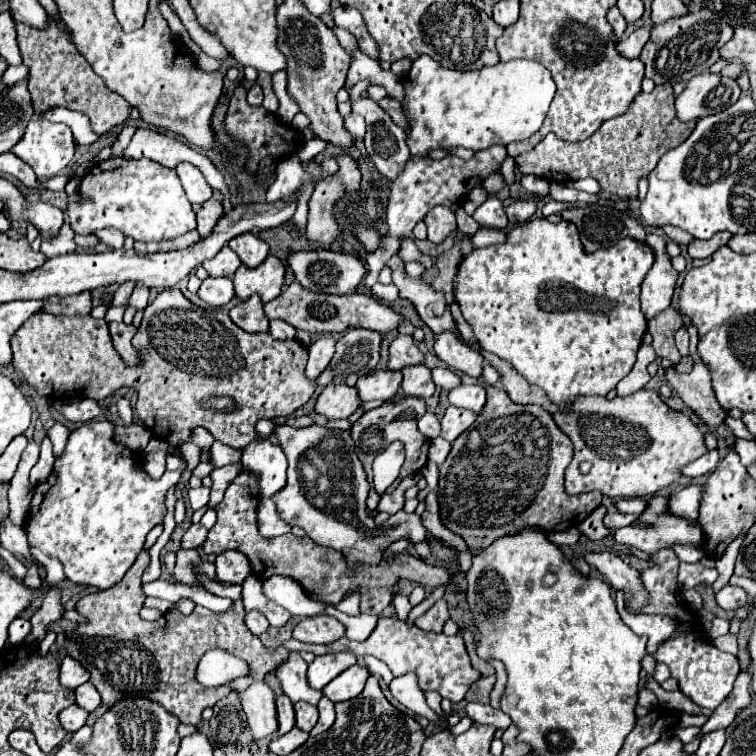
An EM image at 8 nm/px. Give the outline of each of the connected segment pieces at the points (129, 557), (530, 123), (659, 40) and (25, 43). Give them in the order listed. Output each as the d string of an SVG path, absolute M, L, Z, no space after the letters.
M93 420L83 424L81 428L69 434L69 442L65 454L55 460L55 468L47 482L39 484L45 488L43 500L37 508L37 488L31 502L31 512L25 522L25 532L31 546L37 546L45 554L59 558L65 568L65 578L73 584L95 586L99 590L111 588L119 580L123 580L125 572L133 566L137 554L143 550L145 536L151 528L163 522L167 508L165 508L165 492L169 486L177 484L182 471L166 471L158 480L153 480L145 472L137 472L137 454L123 448L113 440L113 424L107 420Z
M419 56L413 62L403 84L407 92L405 114L411 126L411 130L407 132L407 146L413 156L427 156L431 148L463 146L469 150L485 150L495 144L527 140L541 128L555 94L555 82L551 78L551 72L543 64L533 60L509 60L499 62L497 66L485 66L475 72L459 72L441 66L429 56Z
M701 8L687 16L671 18L665 24L653 26L649 42L643 46L639 60L645 64L645 76L655 84L689 82L693 76L707 72L719 60L719 48L731 40L733 26L723 22L717 12Z
M49 16L47 28L31 28L25 24L17 24L17 42L23 56L23 64L29 68L29 92L33 98L33 110L43 114L49 108L63 106L70 110L81 110L91 120L91 130L97 136L113 132L113 128L121 126L131 112L131 106L115 92L111 92L103 80L99 80L87 62L79 62L83 70L75 70L77 62L67 62L73 56L81 56L69 36L57 26L57 22Z

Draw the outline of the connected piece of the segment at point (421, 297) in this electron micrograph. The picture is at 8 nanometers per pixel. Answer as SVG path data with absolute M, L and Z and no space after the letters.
M393 254L385 266L393 272L393 284L399 288L399 296L415 306L417 314L435 336L439 336L439 332L453 332L461 342L465 342L455 326L447 300L441 292L433 290L421 278L409 278L405 274L405 262L399 258L399 254Z

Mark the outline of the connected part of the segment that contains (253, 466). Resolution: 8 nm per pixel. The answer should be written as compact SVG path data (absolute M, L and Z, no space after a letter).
M259 420L257 432L261 436L259 442L253 442L247 446L247 458L241 458L243 468L253 470L259 474L259 486L261 486L261 496L271 498L275 492L279 492L287 478L287 458L279 446L273 446L269 442L269 434L273 432L275 424L271 420Z

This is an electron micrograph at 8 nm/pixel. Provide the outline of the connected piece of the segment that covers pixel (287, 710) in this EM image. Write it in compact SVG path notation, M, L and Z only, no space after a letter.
M281 694L277 698L277 722L279 722L279 734L287 734L293 726L295 726L295 710L293 710L293 702Z

